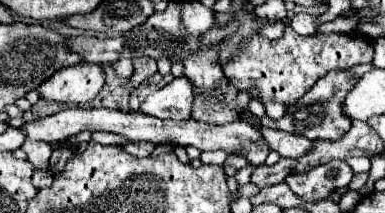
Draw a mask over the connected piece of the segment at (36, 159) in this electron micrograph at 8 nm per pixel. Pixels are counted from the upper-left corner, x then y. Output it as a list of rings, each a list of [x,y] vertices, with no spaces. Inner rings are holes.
[[[26,141],[22,145],[22,149],[26,151],[28,155],[28,161],[40,169],[40,171],[48,171],[50,167],[50,155],[52,155],[52,147],[48,143],[32,143],[32,141]]]

